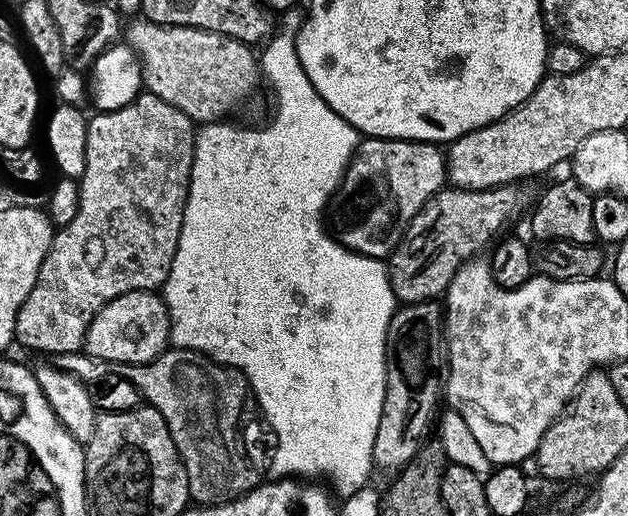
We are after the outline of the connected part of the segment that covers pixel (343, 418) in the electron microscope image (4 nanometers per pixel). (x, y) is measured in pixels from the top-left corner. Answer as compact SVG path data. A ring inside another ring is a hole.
M278 33L263 46L264 54L261 52L258 57L263 80L268 80L269 87L276 92L276 110L273 111L272 118L257 129L224 125L228 123L208 123L196 134L196 150L192 160L192 176L188 179L188 202L184 208L184 222L170 275L162 286L162 296L168 308L168 317L172 321L170 341L173 346L197 349L205 357L211 357L219 364L227 365L230 369L239 369L248 380L251 396L276 436L276 450L273 451L272 457L270 453L271 472L273 469L275 476L280 479L288 479L293 475L300 479L320 479L316 477L325 473L336 484L337 491L341 493L340 497L345 499L367 486L370 481L368 476L371 475L372 469L374 470L374 439L378 435L378 423L382 419L382 407L388 386L388 324L397 311L398 302L388 282L385 262L375 257L363 257L362 254L354 253L340 244L326 228L325 218L324 221L320 218L323 213L325 216L330 198L339 190L344 171L362 137L355 127L346 123L346 119L342 119L342 115L338 115L328 106L326 99L318 95L314 83L310 83L296 55L296 33Z

